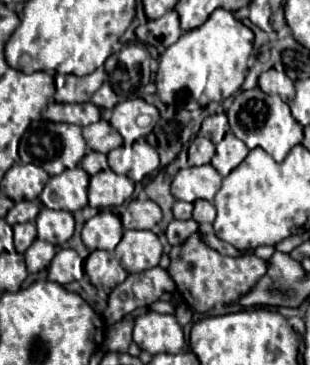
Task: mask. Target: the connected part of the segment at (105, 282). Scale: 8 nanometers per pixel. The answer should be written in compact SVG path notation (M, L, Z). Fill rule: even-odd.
M99 249L87 257L85 273L89 275L95 287L103 287L103 289L113 289L115 285L123 283L127 277L127 271L121 267L115 255L109 251L99 251Z

